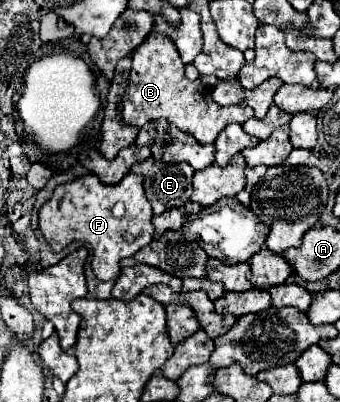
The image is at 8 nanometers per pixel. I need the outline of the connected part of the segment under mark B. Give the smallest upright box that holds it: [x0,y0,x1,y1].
[122,35,254,145]

